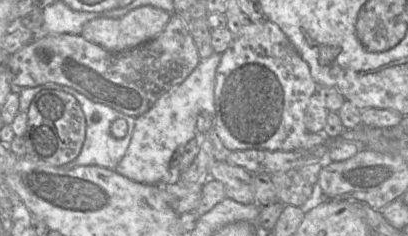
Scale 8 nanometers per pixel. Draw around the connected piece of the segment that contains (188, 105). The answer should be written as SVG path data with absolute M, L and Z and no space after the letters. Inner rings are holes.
M213 53L210 57L206 58L206 59L200 59L198 65L195 67L195 69L191 72L191 74L179 85L173 87L171 90L169 90L167 93L165 93L164 95L162 95L156 102L155 104L144 114L142 114L141 116L136 118L135 121L135 127L133 130L133 135L132 138L130 140L129 146L123 156L123 158L121 159L121 161L119 162L119 164L115 167L114 171L132 181L138 182L138 183L144 183L144 184L148 184L148 185L164 185L166 183L168 183L168 178L170 176L170 167L169 167L169 163L170 163L170 159L174 153L174 151L177 149L177 147L179 146L185 146L191 139L195 138L197 134L196 131L196 121L197 121L197 117L198 115L205 111L207 113L209 113L212 117L213 117L213 127L214 127L214 116L215 116L215 74L216 74L216 69L220 63L220 59L221 59L221 54L218 53Z

